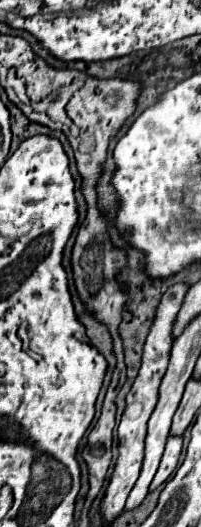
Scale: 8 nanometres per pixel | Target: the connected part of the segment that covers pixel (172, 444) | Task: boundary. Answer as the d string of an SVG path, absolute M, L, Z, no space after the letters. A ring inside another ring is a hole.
M171 436L167 440L167 448L165 448L165 454L161 458L161 466L159 466L157 474L155 474L149 490L159 488L175 472L177 462L179 462L179 454L181 454L181 446L183 446L183 438L179 438L179 436Z

